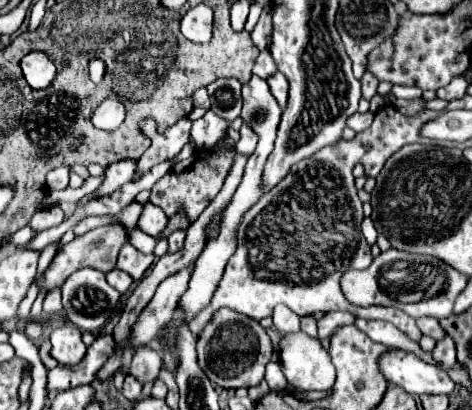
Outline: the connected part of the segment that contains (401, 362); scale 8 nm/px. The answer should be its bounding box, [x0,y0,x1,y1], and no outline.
[378,350,454,394]

